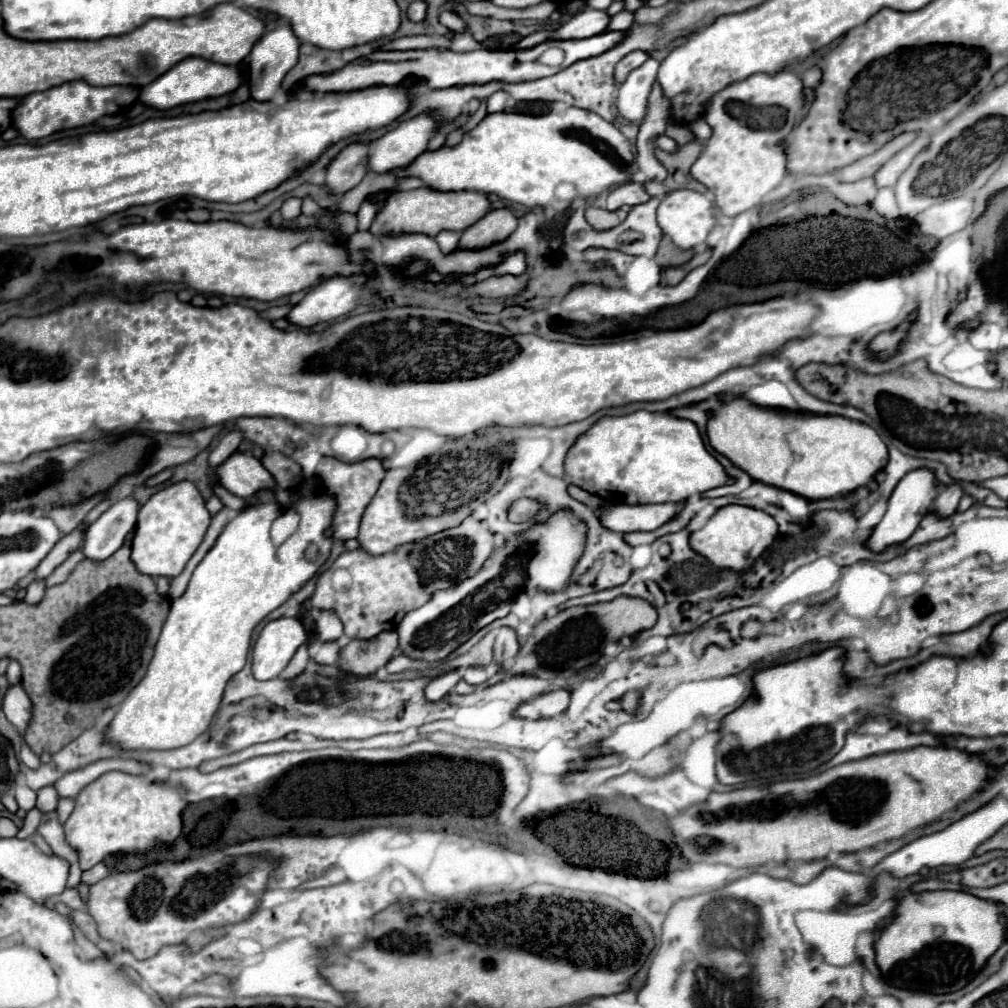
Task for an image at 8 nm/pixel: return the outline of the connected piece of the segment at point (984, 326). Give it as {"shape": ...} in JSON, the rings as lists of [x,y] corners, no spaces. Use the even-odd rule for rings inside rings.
{"shape":[[[980,323],[968,331],[970,343],[980,351],[998,351],[1000,349],[1000,327],[994,323]]]}

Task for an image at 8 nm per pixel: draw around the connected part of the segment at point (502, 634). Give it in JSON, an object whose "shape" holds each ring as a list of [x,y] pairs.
{"shape":[[[502,627],[496,635],[496,643],[494,643],[494,661],[498,665],[502,665],[508,659],[514,659],[518,653],[518,639],[514,629],[510,627]]]}

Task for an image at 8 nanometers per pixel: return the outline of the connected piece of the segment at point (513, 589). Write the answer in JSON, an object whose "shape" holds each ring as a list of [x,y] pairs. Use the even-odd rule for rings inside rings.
{"shape":[[[560,509],[546,523],[536,523],[510,537],[474,577],[468,577],[448,589],[434,591],[430,601],[408,611],[396,627],[398,647],[410,659],[442,661],[476,631],[510,613],[510,603],[528,589],[530,593],[556,593],[568,589],[576,563],[584,553],[588,527],[570,509]]]}

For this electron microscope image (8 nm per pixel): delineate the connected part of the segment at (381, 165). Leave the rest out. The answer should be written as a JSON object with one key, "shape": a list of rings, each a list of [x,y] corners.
{"shape":[[[410,119],[400,123],[396,129],[392,129],[384,137],[368,145],[368,169],[372,173],[388,173],[388,171],[394,171],[396,167],[406,167],[418,155],[424,153],[432,135],[434,135],[434,127],[430,127],[430,119]]]}

